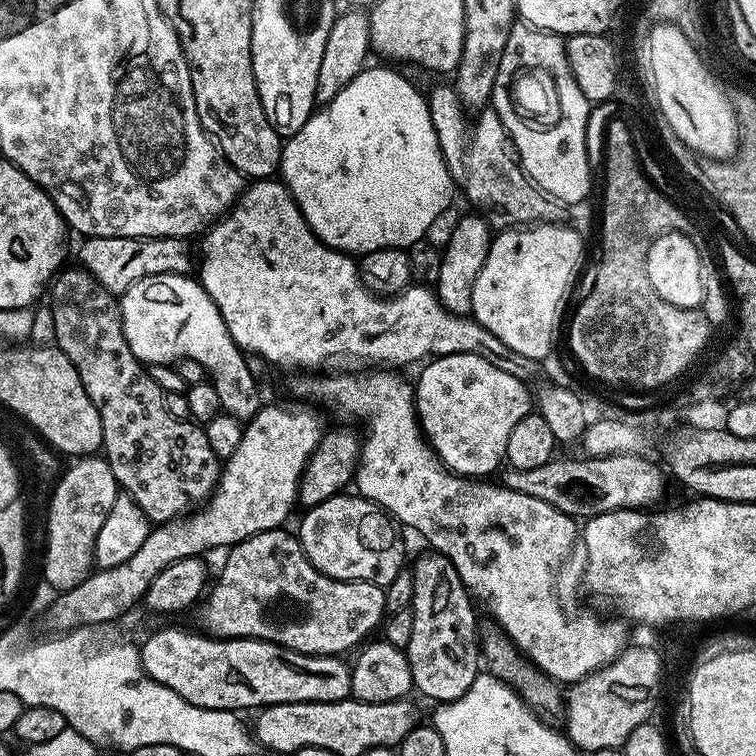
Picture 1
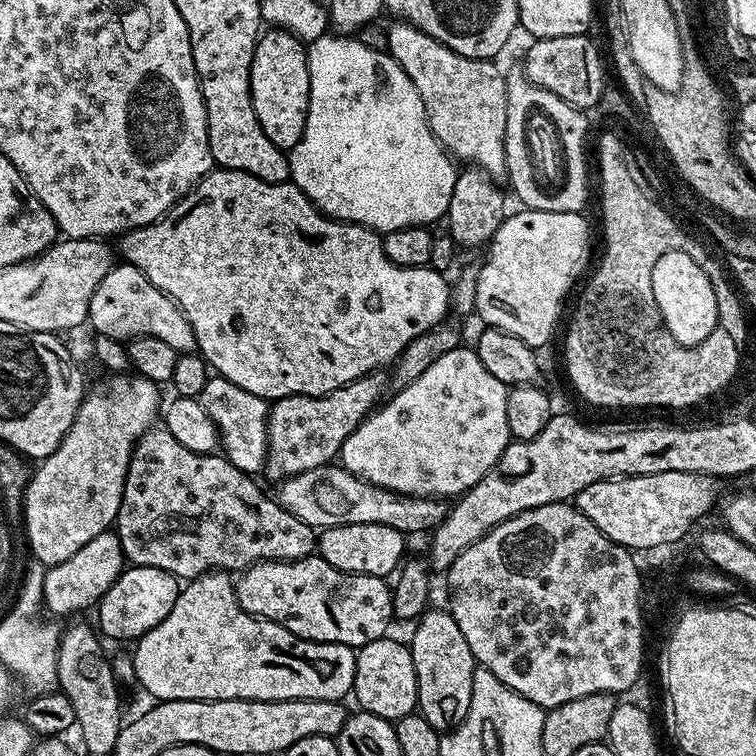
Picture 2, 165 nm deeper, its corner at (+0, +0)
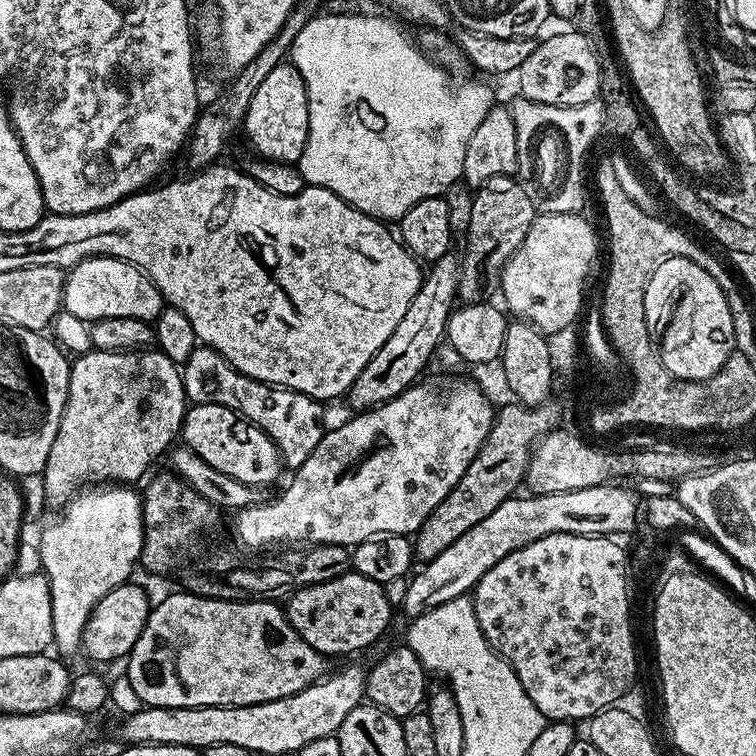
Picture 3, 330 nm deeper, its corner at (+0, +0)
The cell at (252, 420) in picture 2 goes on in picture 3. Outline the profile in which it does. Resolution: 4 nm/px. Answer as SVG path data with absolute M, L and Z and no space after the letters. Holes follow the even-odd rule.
M197 346L182 365L184 394L192 404L214 404L234 409L244 419L258 426L275 442L281 463L290 470L300 468L313 453L324 433L321 403L308 395L289 388L258 382L241 372L235 372L212 348ZM289 467L289 468L288 468Z

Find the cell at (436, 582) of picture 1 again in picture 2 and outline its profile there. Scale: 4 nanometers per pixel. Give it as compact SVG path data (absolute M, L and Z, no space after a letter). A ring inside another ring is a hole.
M433 607L415 621L410 639L412 657L414 658L414 674L418 682L416 703L419 715L434 726L434 730L447 734L457 728L466 718L470 710L470 698L474 694L474 674L477 662L462 638L462 630L458 630L458 622L454 622L451 611Z

